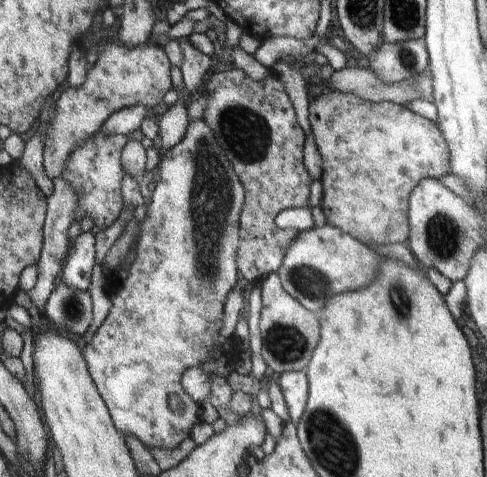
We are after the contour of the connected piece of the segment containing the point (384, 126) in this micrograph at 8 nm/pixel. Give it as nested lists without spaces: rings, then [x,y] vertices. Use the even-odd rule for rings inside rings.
[[[323,92],[319,98],[311,98],[309,100],[309,126],[311,126],[311,134],[315,140],[315,146],[319,150],[319,156],[323,160],[323,176],[321,176],[321,184],[323,184],[323,204],[319,206],[321,212],[327,218],[329,226],[339,228],[341,232],[349,234],[351,238],[355,238],[357,242],[369,246],[373,244],[405,244],[405,240],[409,238],[409,196],[413,192],[413,188],[425,180],[425,178],[445,178],[451,176],[451,164],[449,164],[449,148],[437,128],[435,122],[415,114],[413,110],[409,110],[407,106],[399,106],[393,102],[381,102],[381,104],[373,104],[373,102],[365,102],[359,96],[353,94],[343,94],[343,92]]]

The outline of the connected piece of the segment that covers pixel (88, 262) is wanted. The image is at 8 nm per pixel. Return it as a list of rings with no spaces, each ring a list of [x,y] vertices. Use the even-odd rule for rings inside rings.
[[[81,232],[71,244],[59,280],[75,290],[85,292],[91,284],[91,270],[95,266],[95,236],[91,232]]]

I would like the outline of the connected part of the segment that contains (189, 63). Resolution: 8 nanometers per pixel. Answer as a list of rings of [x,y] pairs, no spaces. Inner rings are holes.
[[[179,38],[175,40],[183,52],[183,64],[179,66],[181,68],[181,76],[183,76],[183,92],[189,94],[189,92],[195,92],[203,82],[205,78],[209,76],[209,72],[215,68],[215,62],[213,58],[201,54],[197,48],[193,48],[187,38]]]

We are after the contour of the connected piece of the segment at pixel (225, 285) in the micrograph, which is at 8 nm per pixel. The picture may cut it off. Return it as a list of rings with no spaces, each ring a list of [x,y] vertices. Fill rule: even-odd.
[[[191,120],[189,126],[187,126],[187,132],[183,136],[183,140],[173,146],[171,150],[167,150],[163,154],[163,158],[159,160],[157,164],[157,170],[155,170],[155,190],[153,190],[153,200],[149,204],[149,208],[145,208],[141,212],[141,220],[139,220],[139,236],[133,240],[133,258],[127,262],[127,278],[121,278],[119,286],[115,288],[115,292],[109,294],[109,300],[111,300],[111,310],[109,314],[105,316],[103,324],[97,328],[95,336],[91,336],[91,342],[83,348],[83,358],[85,358],[85,364],[87,364],[87,372],[89,376],[93,378],[93,384],[97,388],[97,392],[101,394],[107,410],[109,410],[109,416],[115,424],[115,428],[121,432],[121,436],[135,436],[137,440],[141,440],[141,444],[145,444],[149,450],[175,450],[177,446],[181,446],[181,442],[189,436],[193,436],[189,430],[195,422],[199,422],[199,416],[197,416],[197,402],[187,394],[187,390],[181,386],[181,376],[187,368],[199,368],[199,364],[203,362],[209,362],[211,354],[219,348],[215,344],[217,336],[219,336],[219,330],[223,326],[223,304],[225,304],[225,296],[227,292],[233,290],[233,286],[237,282],[241,282],[239,278],[239,270],[237,270],[237,250],[239,250],[239,216],[241,216],[241,208],[243,208],[243,202],[245,202],[245,190],[237,178],[237,174],[233,172],[231,168],[231,162],[227,162],[223,150],[219,148],[215,136],[213,136],[213,130],[205,124],[205,120]],[[169,396],[179,396],[181,402],[183,402],[183,412],[177,416],[169,410],[167,406],[167,400]]]

